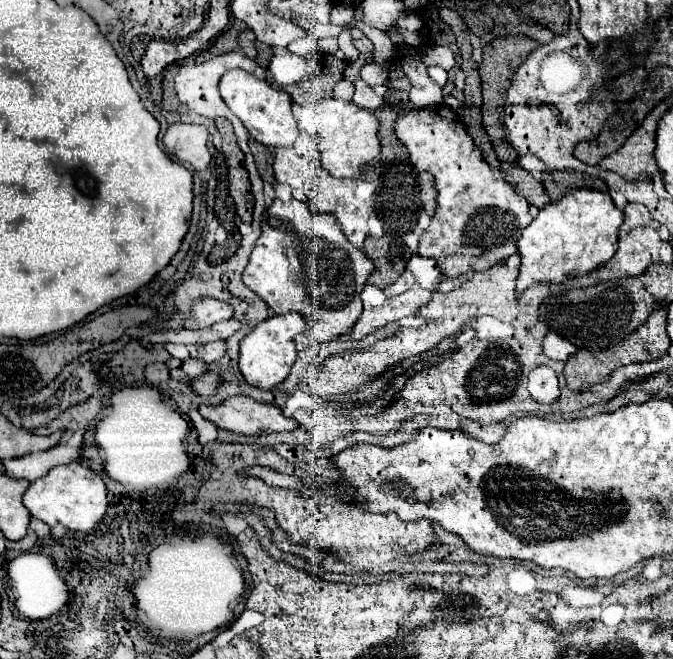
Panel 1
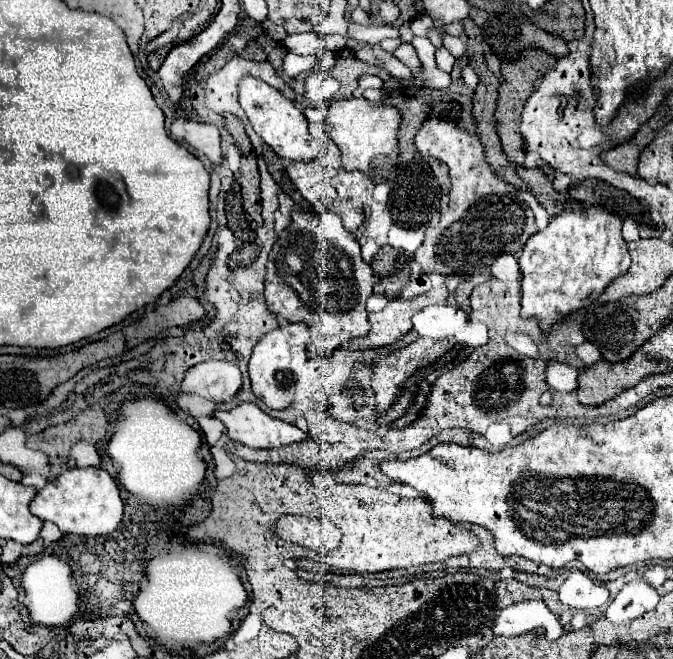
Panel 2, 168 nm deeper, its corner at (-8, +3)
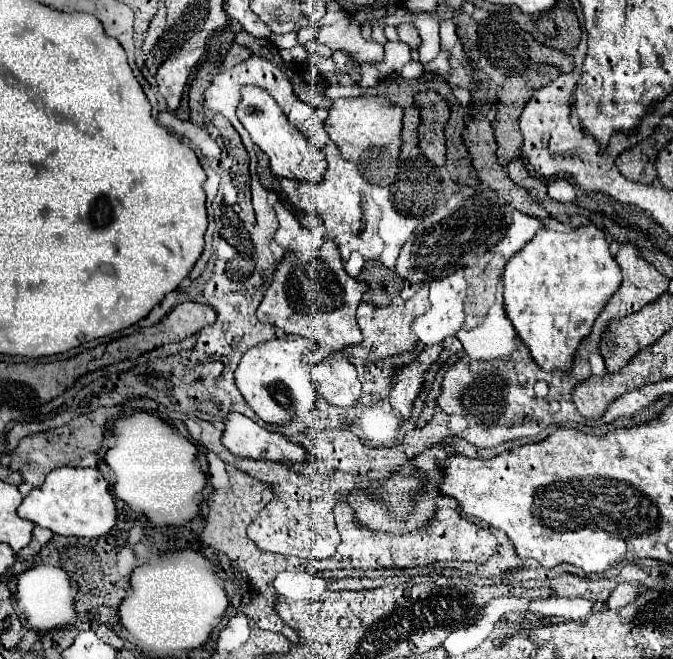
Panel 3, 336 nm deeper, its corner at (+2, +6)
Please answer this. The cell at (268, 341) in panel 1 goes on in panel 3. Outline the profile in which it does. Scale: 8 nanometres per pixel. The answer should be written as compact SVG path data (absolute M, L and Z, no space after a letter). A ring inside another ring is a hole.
M298 335L272 339L248 349L236 369L236 385L256 415L270 425L286 425L294 419L296 403L314 403L318 391L304 367L304 355L310 353L310 341Z

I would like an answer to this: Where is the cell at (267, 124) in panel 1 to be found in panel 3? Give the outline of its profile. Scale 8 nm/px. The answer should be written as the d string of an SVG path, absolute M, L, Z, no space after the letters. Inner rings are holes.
M248 85L242 89L242 101L238 105L238 119L250 133L252 141L268 155L270 159L270 171L276 177L284 179L294 179L294 181L306 181L306 183L320 183L326 171L326 159L322 151L314 149L306 137L290 125L286 115L280 111L276 101L262 89Z

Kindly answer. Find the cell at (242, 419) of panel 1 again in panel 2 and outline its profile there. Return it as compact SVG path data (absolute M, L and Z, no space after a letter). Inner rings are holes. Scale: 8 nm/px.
M242 402L226 412L216 410L214 418L226 426L226 432L234 442L242 442L252 448L278 448L308 438L308 434L298 426L264 414L252 402Z

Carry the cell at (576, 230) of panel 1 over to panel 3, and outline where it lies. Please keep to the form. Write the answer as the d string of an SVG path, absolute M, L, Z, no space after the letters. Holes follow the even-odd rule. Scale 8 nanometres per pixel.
M594 225L580 227L572 233L542 227L536 233L536 237L508 261L504 269L502 277L504 311L522 343L530 349L530 355L540 369L544 371L558 369L562 373L570 373L576 349L590 335L596 317L600 315L604 305L612 299L612 295L620 287L620 281L622 281L620 267L610 255L610 243L606 235L598 227Z

